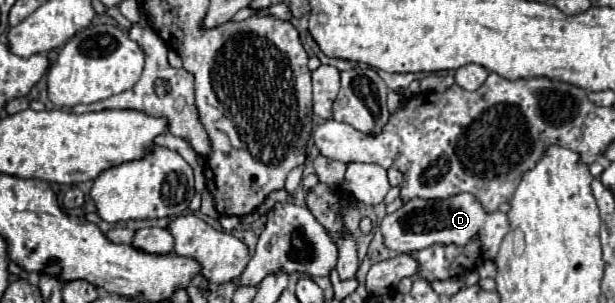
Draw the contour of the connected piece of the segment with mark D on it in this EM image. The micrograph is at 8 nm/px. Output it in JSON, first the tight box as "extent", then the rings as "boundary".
{"extent":[381,194,509,258],"boundary":[[[457,194],[447,200],[421,200],[413,198],[405,202],[397,212],[387,214],[381,222],[381,234],[385,238],[385,246],[395,252],[415,252],[429,246],[465,246],[473,238],[479,240],[481,250],[491,258],[497,254],[497,248],[509,232],[509,222],[505,212],[487,212],[481,202],[473,194]]]}

